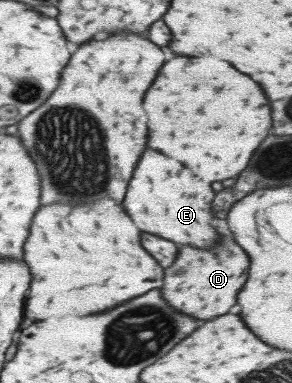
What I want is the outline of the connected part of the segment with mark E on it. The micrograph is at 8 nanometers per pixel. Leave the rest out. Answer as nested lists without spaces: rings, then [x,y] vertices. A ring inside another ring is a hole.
[[[147,147],[145,155],[139,157],[139,163],[135,165],[135,173],[129,179],[131,193],[125,193],[123,209],[145,233],[169,239],[179,245],[193,245],[200,250],[214,246],[220,235],[209,225],[209,219],[213,219],[209,209],[213,191],[207,183],[195,179],[187,171],[173,171],[173,167],[171,171],[163,171],[163,165],[169,165],[169,161],[159,151]]]

